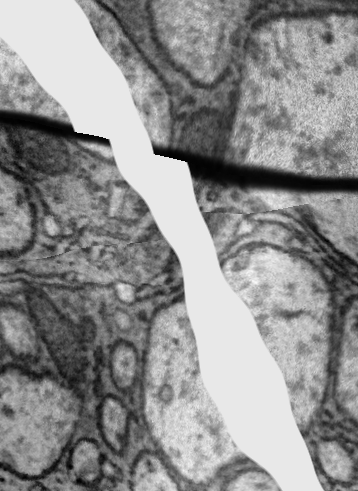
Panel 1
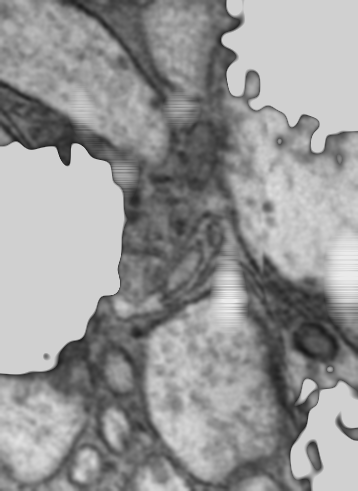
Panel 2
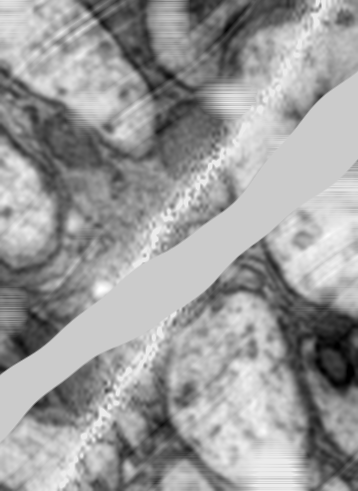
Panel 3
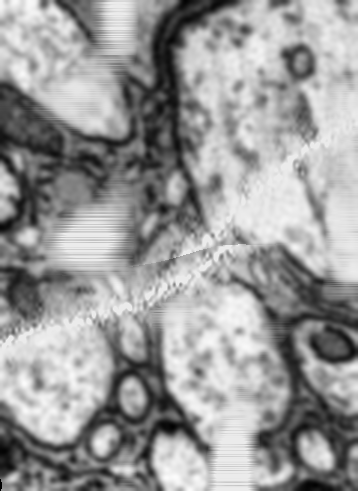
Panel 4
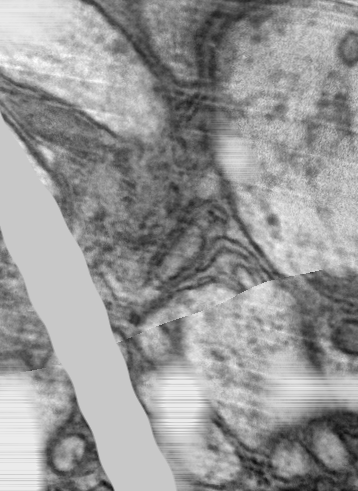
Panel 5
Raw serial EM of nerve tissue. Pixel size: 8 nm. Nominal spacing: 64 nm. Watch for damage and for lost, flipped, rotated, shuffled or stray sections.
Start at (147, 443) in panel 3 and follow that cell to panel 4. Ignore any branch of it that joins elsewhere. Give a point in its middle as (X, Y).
(135, 399)

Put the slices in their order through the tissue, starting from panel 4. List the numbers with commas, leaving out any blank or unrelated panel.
4, 5, 2, 1, 3

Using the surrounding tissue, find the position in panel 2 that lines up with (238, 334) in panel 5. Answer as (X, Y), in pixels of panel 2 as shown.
(192, 366)

